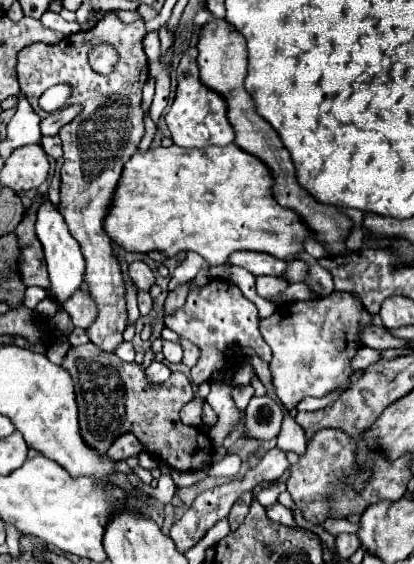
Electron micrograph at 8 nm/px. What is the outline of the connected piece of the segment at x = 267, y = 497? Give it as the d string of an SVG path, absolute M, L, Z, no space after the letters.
M276 484L276 486L268 488L268 490L262 490L262 492L256 496L256 500L258 500L264 508L272 508L272 506L276 504L278 494L280 494L280 492L284 492L284 490L286 490L286 488L284 488L284 484Z

